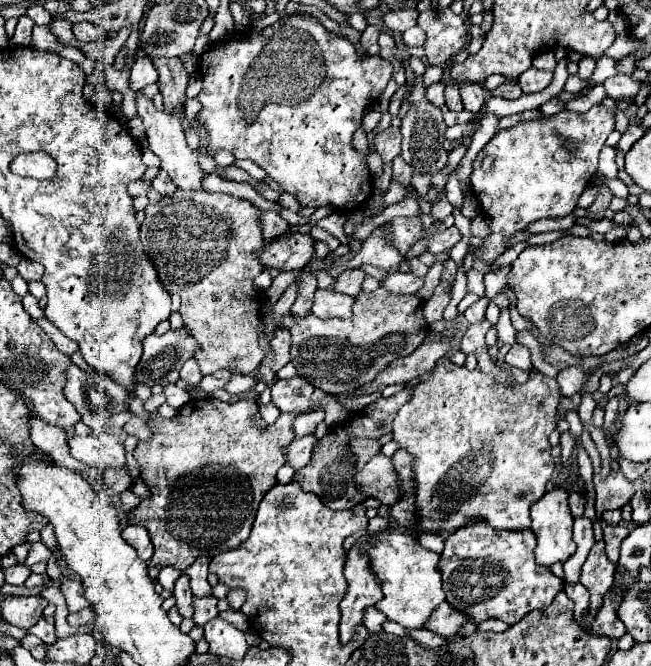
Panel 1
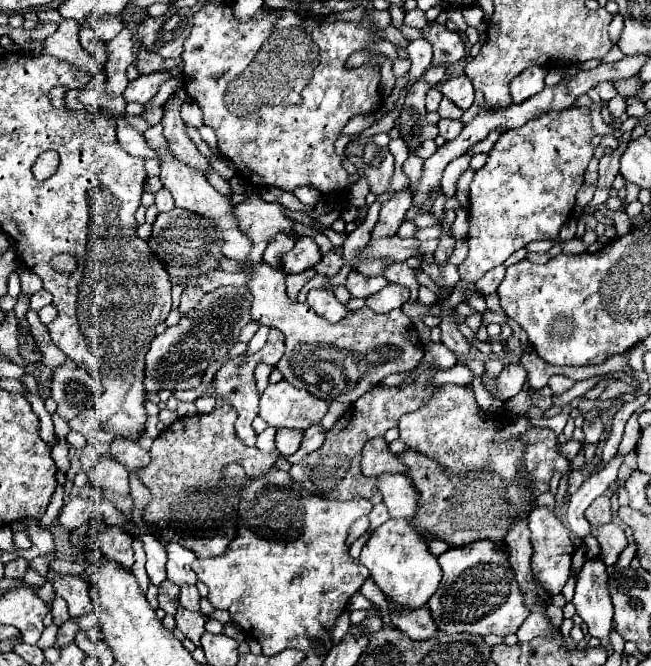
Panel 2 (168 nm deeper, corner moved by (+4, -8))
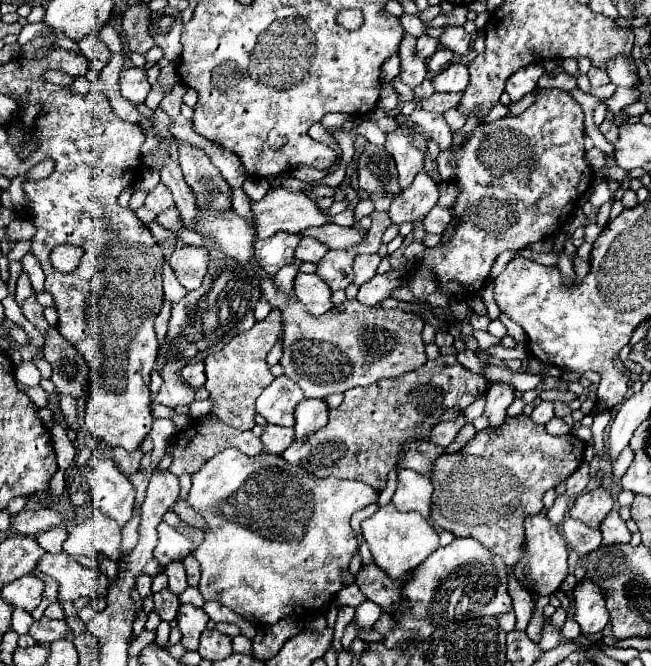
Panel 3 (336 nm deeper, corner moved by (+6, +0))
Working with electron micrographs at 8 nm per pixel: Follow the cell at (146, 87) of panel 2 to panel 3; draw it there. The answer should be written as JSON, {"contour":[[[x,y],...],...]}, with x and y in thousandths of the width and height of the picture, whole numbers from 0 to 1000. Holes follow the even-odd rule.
{"contour":[[[212,99],[190,102],[184,108],[184,135],[187,135],[187,144],[206,159],[218,156],[230,138],[224,102],[212,102]]]}

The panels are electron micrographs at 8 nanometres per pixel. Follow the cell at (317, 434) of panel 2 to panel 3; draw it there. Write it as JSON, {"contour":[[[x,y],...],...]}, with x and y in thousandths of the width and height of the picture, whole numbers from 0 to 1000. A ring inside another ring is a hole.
{"contour":[[[467,598],[467,604],[461,604],[461,610],[455,610],[455,658],[467,658],[485,646],[492,646],[495,640],[501,640],[504,634],[504,607],[498,601],[473,601]]]}

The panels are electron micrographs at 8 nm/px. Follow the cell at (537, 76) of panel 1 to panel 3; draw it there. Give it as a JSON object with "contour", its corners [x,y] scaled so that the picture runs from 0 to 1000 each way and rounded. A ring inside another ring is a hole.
{"contour":[[[829,93],[811,96],[805,102],[799,102],[793,111],[786,111],[777,123],[777,138],[783,141],[786,153],[796,153],[805,141],[817,138],[823,132],[826,117],[836,111],[836,102]]]}

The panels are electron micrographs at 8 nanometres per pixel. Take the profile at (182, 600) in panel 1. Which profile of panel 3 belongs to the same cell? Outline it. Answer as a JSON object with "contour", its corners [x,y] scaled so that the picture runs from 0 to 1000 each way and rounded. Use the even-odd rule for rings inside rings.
{"contour":[[[286,907],[273,913],[273,946],[280,949],[276,964],[286,976],[304,976],[304,961],[307,952],[316,946],[320,931],[320,922],[304,910]]]}

